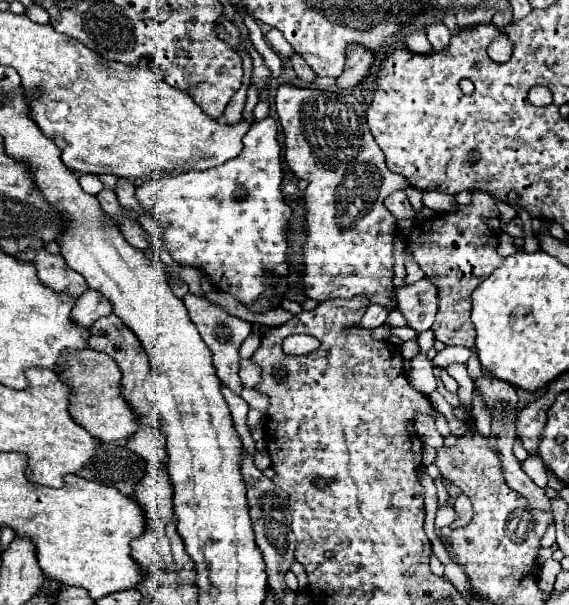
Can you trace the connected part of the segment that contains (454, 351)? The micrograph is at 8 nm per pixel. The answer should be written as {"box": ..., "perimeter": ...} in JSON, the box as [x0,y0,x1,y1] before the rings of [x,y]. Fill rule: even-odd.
{"box":[433,347,471,367],"perimeter":[[[445,347],[441,353],[435,355],[433,365],[445,367],[449,363],[467,363],[469,355],[471,355],[471,349],[467,349],[467,347]]]}

